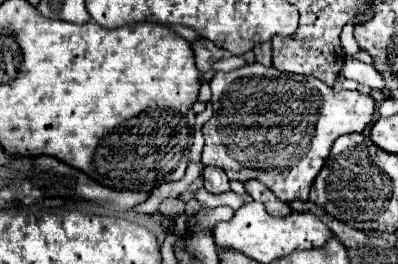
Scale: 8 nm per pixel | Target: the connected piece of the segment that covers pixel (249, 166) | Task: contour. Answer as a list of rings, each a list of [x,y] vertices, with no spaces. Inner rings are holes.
[[[258,62],[232,70],[228,74],[216,72],[210,80],[210,88],[214,114],[202,126],[202,134],[206,138],[202,150],[202,164],[222,168],[230,180],[258,180],[266,184],[284,202],[308,200],[308,192],[314,184],[314,178],[324,166],[334,140],[342,134],[362,132],[370,124],[376,108],[376,102],[370,94],[362,94],[358,90],[332,90],[316,78],[310,78],[306,84],[306,80],[300,82],[300,76],[288,78],[288,74],[278,72],[276,68],[266,68]]]

